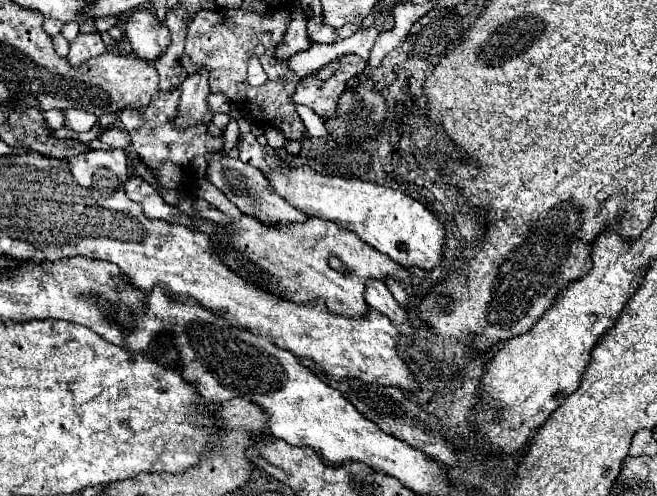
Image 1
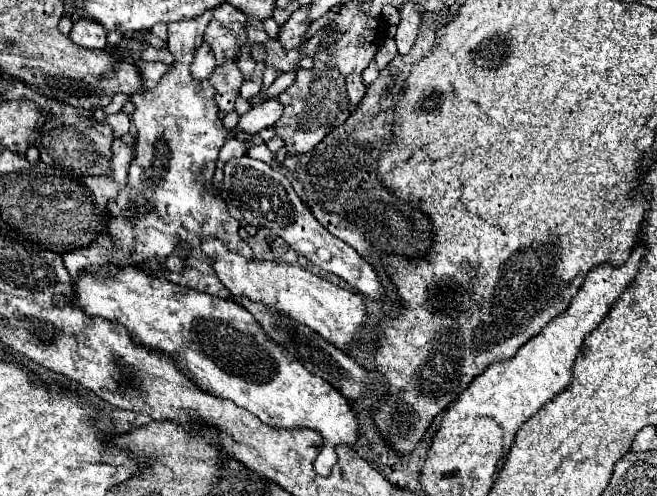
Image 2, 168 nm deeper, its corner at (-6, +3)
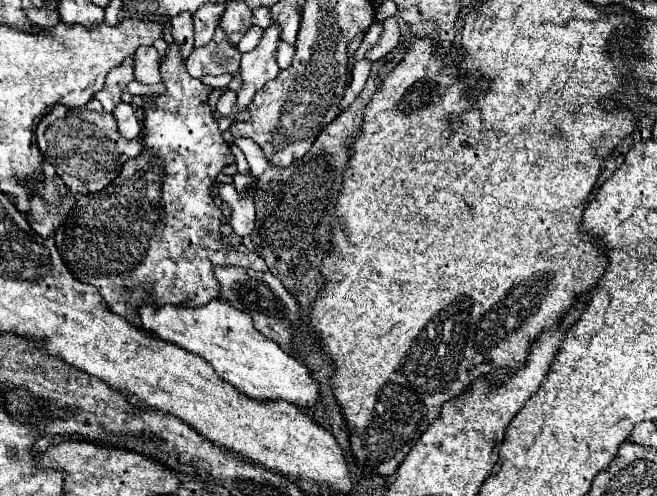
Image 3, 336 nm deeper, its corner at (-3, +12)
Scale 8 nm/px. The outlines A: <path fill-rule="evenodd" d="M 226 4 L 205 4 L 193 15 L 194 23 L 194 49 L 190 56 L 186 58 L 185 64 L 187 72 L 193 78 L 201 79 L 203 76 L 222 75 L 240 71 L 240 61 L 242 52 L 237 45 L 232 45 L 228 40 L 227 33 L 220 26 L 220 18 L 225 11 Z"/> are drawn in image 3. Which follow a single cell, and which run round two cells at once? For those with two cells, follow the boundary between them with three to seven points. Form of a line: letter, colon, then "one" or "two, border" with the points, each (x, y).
A: two, border (218, 23), (210, 40), (204, 45), (194, 48)

